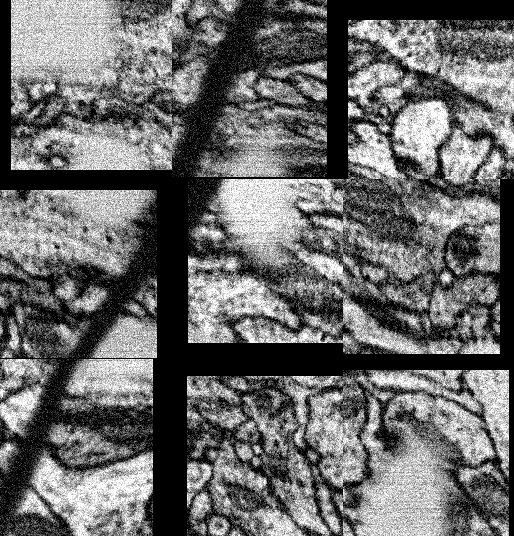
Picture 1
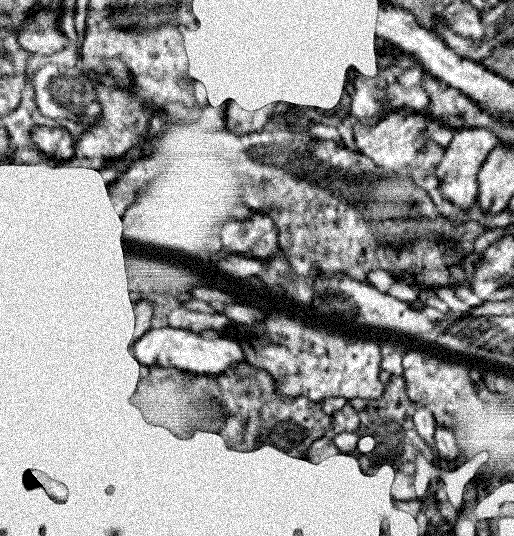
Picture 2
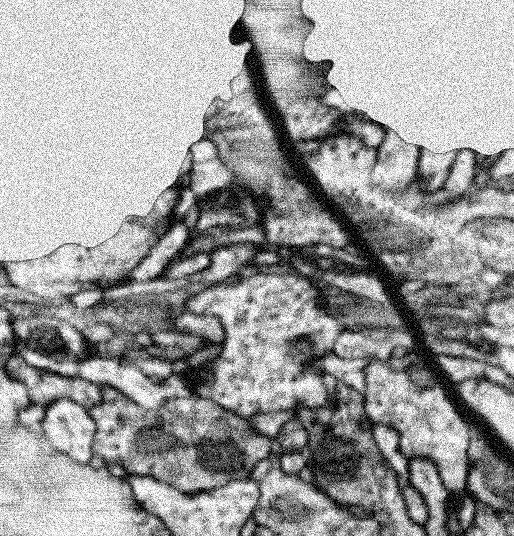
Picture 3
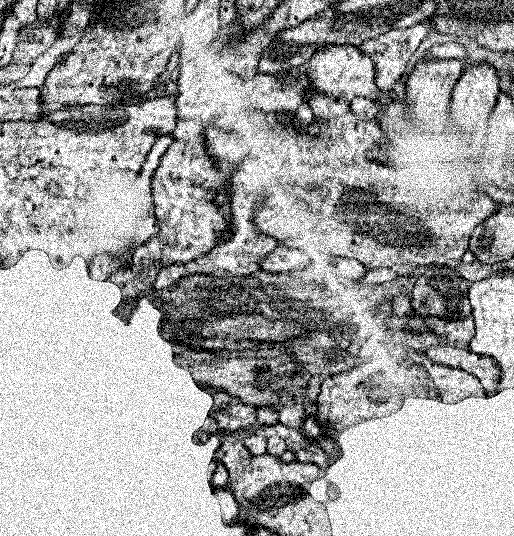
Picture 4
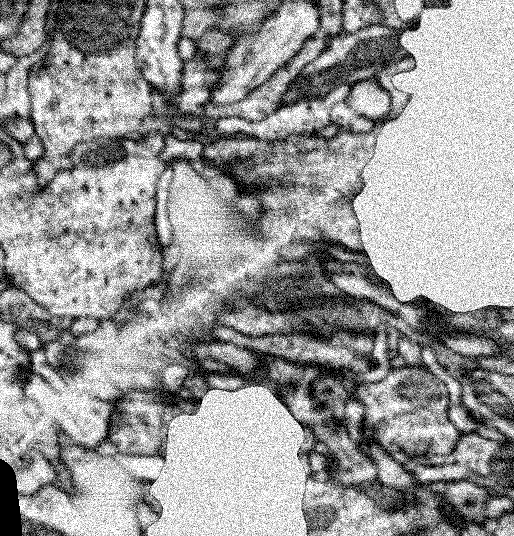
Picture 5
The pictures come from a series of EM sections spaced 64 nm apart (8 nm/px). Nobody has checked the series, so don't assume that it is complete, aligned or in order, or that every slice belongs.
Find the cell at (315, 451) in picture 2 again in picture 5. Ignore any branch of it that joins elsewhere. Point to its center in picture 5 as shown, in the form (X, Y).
(318, 519)

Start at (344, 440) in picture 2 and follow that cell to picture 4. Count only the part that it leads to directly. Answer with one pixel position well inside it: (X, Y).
(258, 446)

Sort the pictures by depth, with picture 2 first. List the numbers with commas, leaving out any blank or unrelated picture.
2, 3, 1, 5, 4

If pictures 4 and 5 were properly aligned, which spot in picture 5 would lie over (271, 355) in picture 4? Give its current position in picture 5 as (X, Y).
(311, 357)

